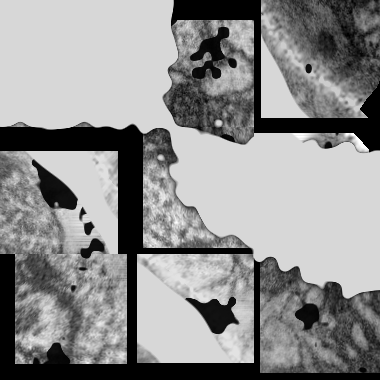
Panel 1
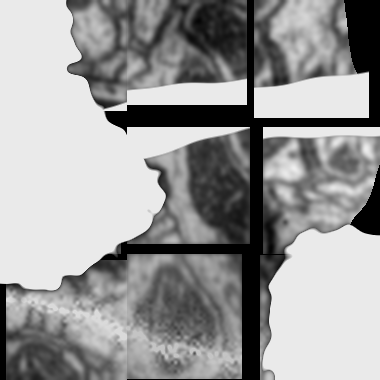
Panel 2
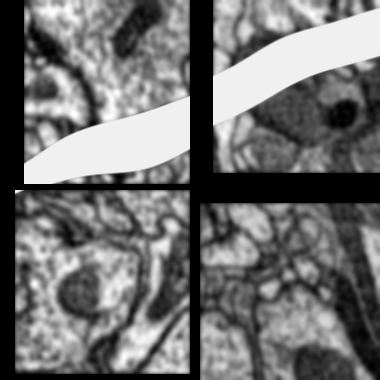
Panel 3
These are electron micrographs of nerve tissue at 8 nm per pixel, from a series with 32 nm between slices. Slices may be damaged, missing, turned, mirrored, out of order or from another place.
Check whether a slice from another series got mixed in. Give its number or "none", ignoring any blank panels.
2

